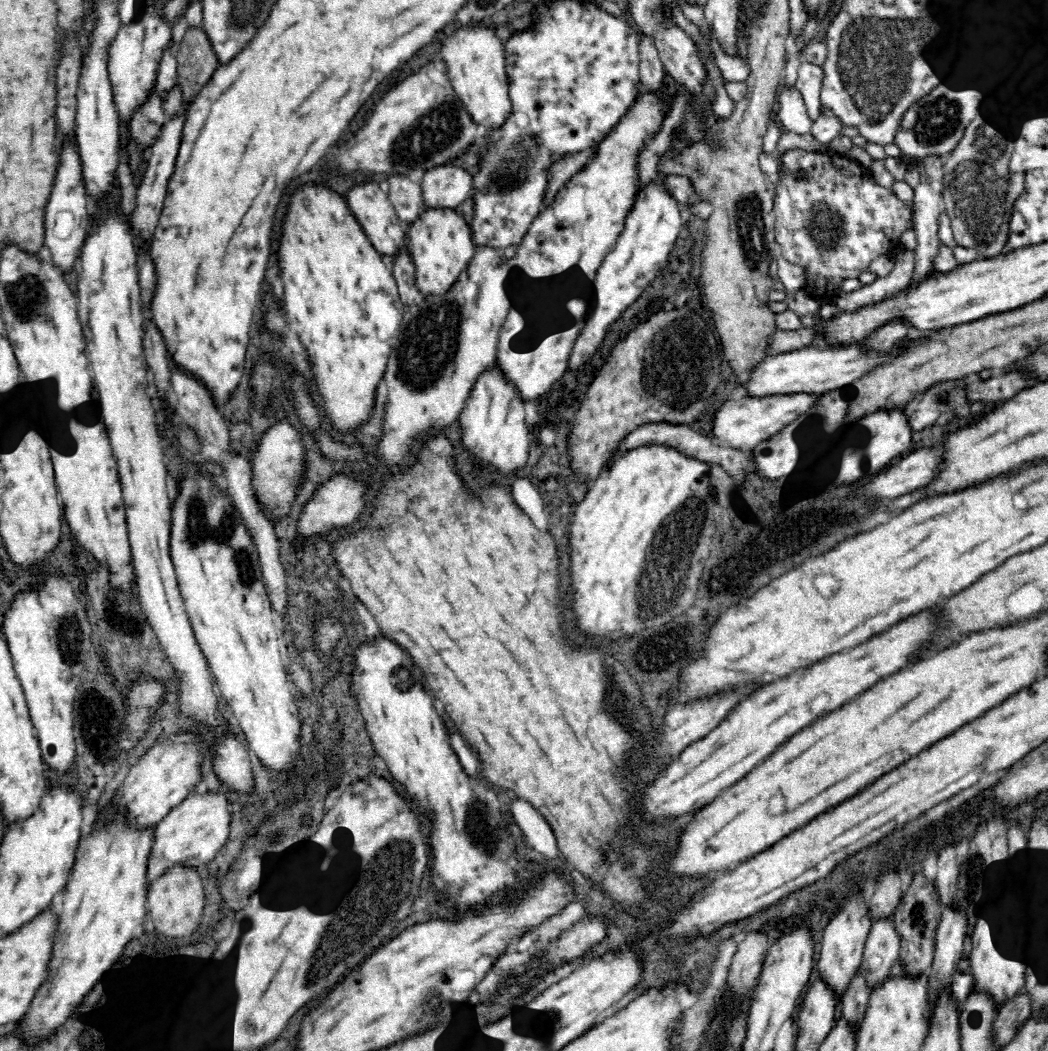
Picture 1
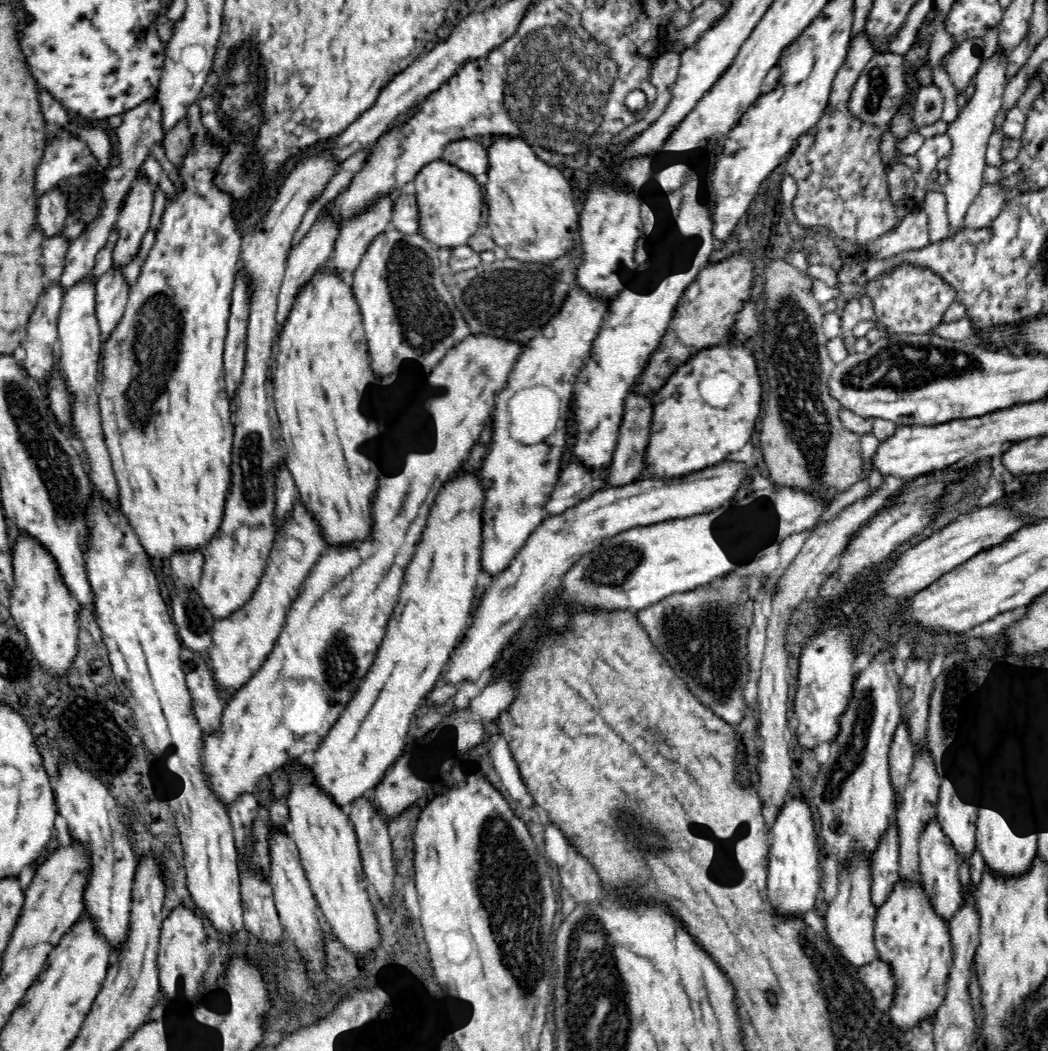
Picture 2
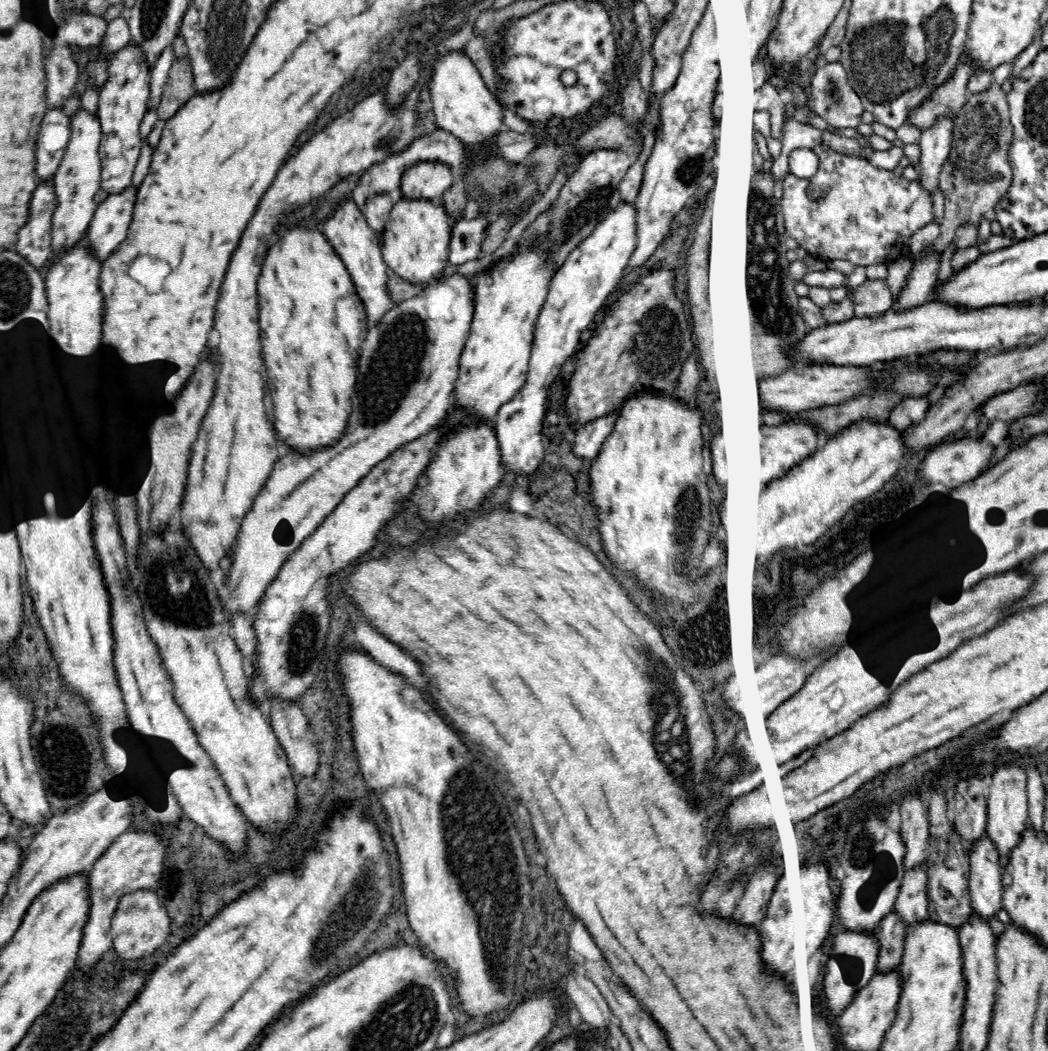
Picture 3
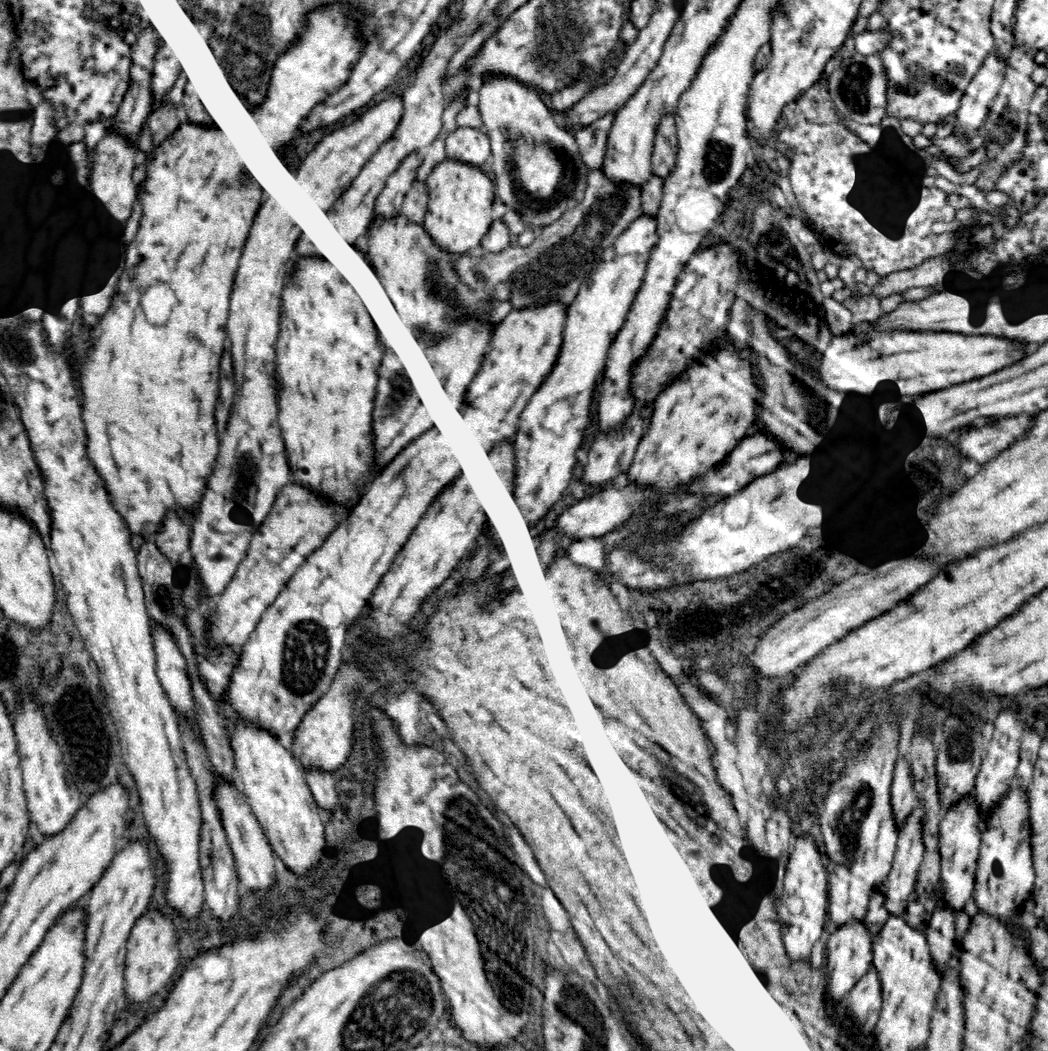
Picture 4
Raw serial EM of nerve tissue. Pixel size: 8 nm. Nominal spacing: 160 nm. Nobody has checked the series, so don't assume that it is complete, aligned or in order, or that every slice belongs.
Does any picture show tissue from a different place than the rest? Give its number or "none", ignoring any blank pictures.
none

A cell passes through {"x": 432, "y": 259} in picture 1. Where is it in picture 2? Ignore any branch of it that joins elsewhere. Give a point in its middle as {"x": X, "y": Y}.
{"x": 450, "y": 204}

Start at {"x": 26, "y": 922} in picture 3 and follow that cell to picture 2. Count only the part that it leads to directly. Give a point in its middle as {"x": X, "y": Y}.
{"x": 56, "y": 1009}

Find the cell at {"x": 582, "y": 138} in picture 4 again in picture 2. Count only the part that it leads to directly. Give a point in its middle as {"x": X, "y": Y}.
{"x": 664, "y": 72}

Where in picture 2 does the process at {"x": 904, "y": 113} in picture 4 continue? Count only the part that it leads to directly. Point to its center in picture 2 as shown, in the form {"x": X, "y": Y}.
{"x": 977, "y": 10}

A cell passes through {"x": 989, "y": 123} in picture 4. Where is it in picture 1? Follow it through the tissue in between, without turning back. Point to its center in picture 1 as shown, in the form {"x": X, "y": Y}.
{"x": 979, "y": 189}

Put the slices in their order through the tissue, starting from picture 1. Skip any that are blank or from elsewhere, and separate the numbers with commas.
1, 3, 4, 2

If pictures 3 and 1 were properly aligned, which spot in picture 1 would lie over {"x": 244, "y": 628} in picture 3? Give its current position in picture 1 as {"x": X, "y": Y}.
{"x": 279, "y": 622}

